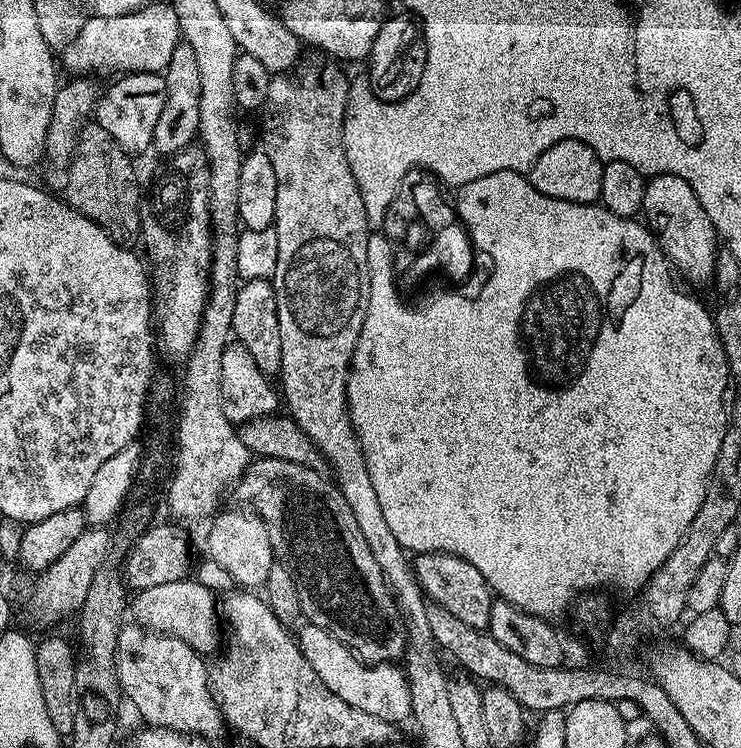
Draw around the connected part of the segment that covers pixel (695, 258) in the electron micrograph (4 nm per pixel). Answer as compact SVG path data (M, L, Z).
M674 174L651 177L645 186L642 212L648 215L647 227L659 239L671 267L679 275L681 272L692 284L704 284L713 279L718 251L716 227L710 222L710 214L702 210L702 202L698 202L698 194L694 194L686 178Z

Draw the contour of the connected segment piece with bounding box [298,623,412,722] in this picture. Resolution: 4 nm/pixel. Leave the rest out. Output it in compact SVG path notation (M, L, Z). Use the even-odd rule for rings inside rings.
M305 623L303 627L304 629L298 632L298 643L306 662L310 662L310 666L314 666L314 674L318 674L318 678L322 678L322 682L326 682L326 686L330 686L330 690L334 690L334 694L338 694L338 698L342 698L342 702L350 702L350 706L358 706L358 710L366 710L366 714L374 714L374 718L382 718L389 722L401 722L400 720L404 719L407 721L411 717L408 678L401 669L400 672L396 669L395 663L366 664L352 649L346 647L338 638L334 638L332 632L310 623Z

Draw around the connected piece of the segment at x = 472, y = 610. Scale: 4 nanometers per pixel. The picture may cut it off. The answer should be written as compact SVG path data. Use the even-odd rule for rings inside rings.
M422 552L415 557L414 571L425 597L431 603L450 610L455 618L460 618L467 626L487 629L494 593L486 578L482 578L482 573L475 566L470 566L466 558L458 558L449 552Z

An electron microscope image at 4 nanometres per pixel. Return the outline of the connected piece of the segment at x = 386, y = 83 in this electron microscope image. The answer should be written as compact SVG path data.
M389 15L385 19L366 61L368 86L377 98L385 102L406 99L416 89L418 82L422 82L422 74L426 70L428 47L424 45L424 29L415 16L403 15Z

